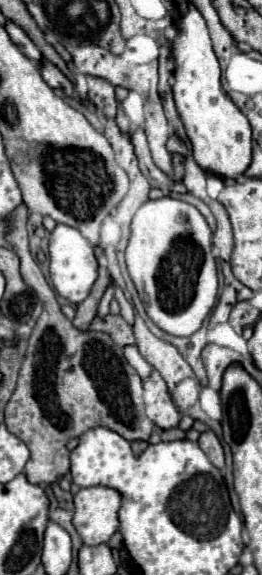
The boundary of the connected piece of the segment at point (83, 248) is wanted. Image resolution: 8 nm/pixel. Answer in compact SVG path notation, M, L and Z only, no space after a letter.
M58 224L50 236L50 280L54 290L66 298L72 304L80 304L88 292L92 290L96 278L98 278L98 262L94 256L94 248L90 242L80 234L80 230Z

